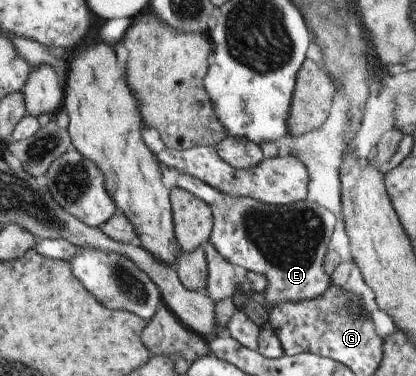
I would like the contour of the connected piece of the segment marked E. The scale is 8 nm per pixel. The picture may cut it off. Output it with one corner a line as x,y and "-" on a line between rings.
172,169
172,173
176,173
176,187
196,195
198,199
209,205
213,215
213,229
209,242
214,245
214,249
228,263
244,267
247,271
255,271
266,277
268,287
264,289
262,295
264,295
264,299
270,307
280,305
284,301
290,301
290,303
310,301
310,299
322,297
330,289
332,285
330,276
324,271
322,264
337,221
332,211
328,211
326,207
307,199
298,203
277,206
247,197
230,197
230,195
224,195
220,190
210,187
210,185
195,177
178,173
176,169

